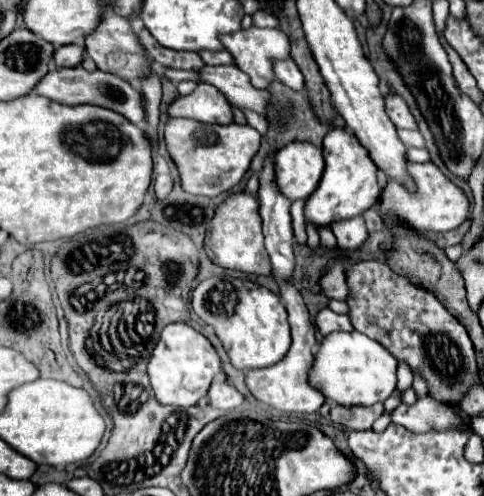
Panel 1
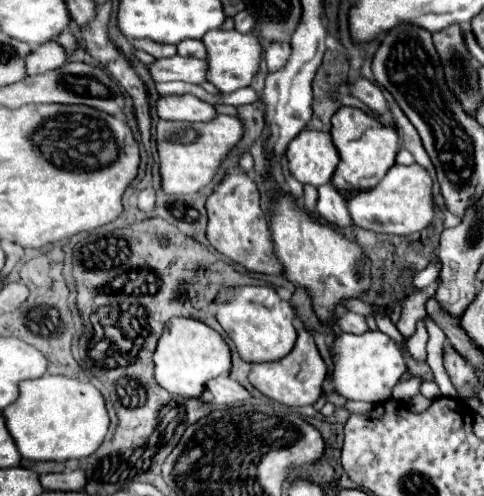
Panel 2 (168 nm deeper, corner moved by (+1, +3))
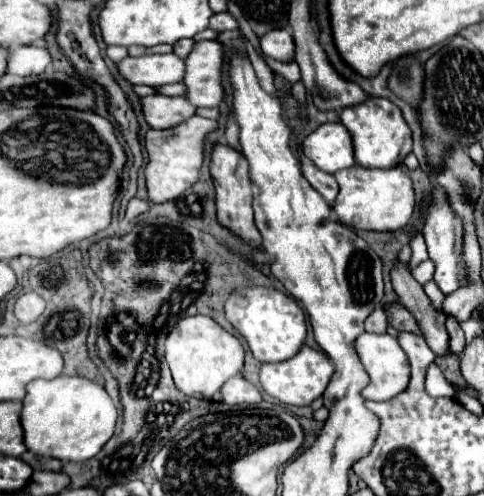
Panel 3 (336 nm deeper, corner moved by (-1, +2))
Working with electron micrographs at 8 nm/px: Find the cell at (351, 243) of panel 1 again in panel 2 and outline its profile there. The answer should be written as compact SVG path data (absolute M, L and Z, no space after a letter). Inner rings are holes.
M324 184L318 188L318 204L316 204L318 216L328 220L336 226L348 226L352 224L348 210L346 210L346 198L334 188L334 184Z

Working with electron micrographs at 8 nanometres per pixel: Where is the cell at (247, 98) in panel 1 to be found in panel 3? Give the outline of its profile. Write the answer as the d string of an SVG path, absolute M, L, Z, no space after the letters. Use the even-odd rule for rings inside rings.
M144 55L126 57L118 63L120 73L134 85L160 87L178 83L186 75L186 63L178 55Z

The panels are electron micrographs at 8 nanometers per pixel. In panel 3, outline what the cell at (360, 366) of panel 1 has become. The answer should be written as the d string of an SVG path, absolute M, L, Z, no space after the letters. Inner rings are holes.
M362 333L356 341L354 341L354 349L370 377L370 383L362 389L362 397L370 399L370 401L388 401L392 397L396 397L398 393L402 393L402 389L406 389L408 381L410 381L410 363L406 353L402 351L402 347L398 345L396 337L390 337L388 333Z

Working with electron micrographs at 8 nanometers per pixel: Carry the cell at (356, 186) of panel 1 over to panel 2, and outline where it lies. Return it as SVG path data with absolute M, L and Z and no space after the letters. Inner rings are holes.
M342 106L332 116L330 134L340 152L340 164L334 172L332 184L336 184L336 188L344 196L350 196L352 192L368 190L368 188L376 186L384 178L384 174L396 164L396 154L400 148L400 136L396 132L396 128L382 124L380 120L376 120L374 116L370 116L358 108Z

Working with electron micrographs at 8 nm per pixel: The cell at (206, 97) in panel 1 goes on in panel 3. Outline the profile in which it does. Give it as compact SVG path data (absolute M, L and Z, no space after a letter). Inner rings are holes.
M166 95L142 97L142 111L152 129L168 129L196 115L196 107L190 105L184 97Z

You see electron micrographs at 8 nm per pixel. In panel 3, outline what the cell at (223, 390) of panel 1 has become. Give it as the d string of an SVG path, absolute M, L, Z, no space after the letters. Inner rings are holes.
M236 375L230 381L226 381L220 393L222 393L222 401L228 405L250 405L262 401L260 391L252 383L248 383L242 375Z

